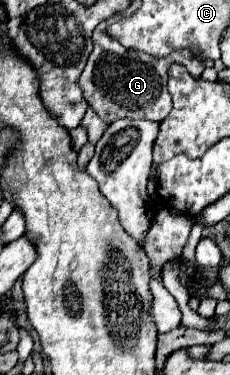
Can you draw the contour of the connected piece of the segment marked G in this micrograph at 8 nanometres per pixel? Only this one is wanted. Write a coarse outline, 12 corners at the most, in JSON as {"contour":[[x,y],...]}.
{"contour":[[104,30],[78,84],[104,122],[172,110],[168,68],[194,78],[190,50],[172,60],[124,48]]}

